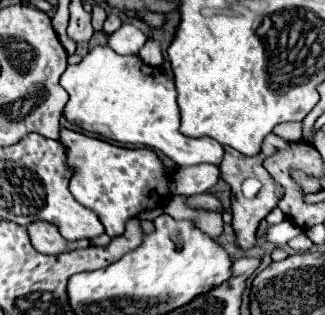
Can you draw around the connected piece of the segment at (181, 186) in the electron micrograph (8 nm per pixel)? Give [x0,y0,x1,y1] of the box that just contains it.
[172,163,220,195]

